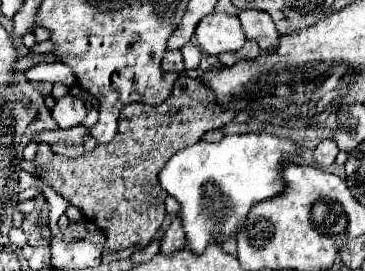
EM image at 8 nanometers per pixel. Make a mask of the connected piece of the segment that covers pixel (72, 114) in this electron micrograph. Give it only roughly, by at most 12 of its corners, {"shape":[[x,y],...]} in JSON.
{"shape":[[66,95],[56,101],[52,117],[62,129],[82,125],[86,107]]}

